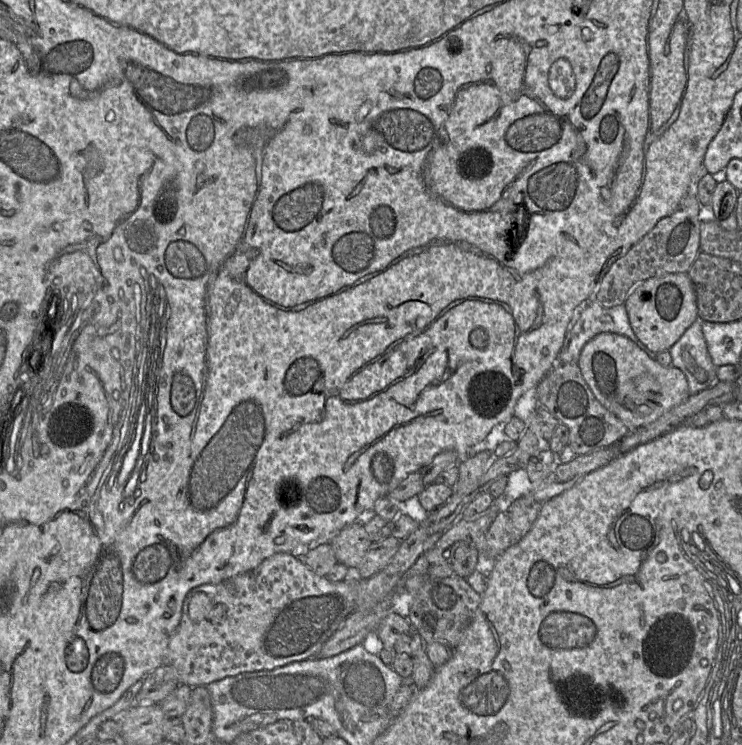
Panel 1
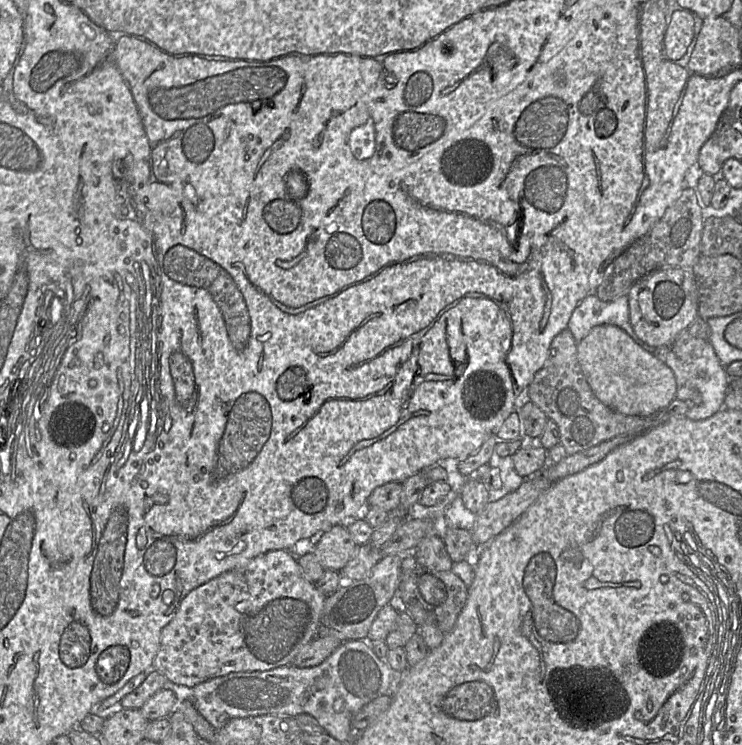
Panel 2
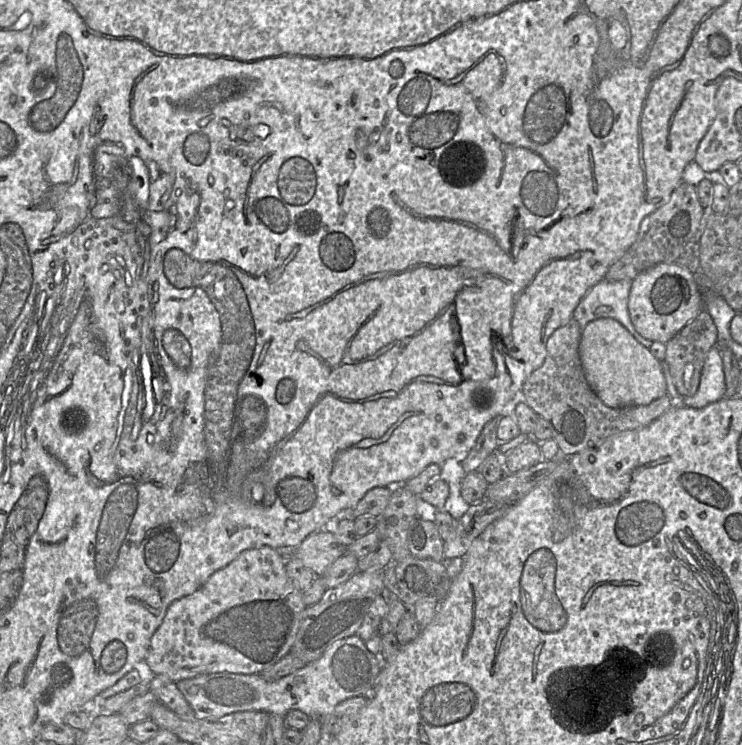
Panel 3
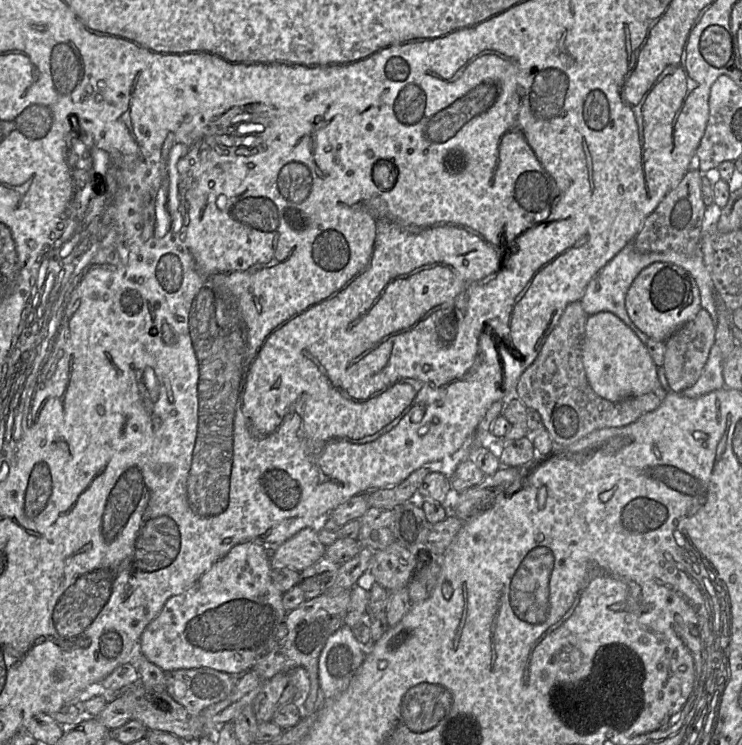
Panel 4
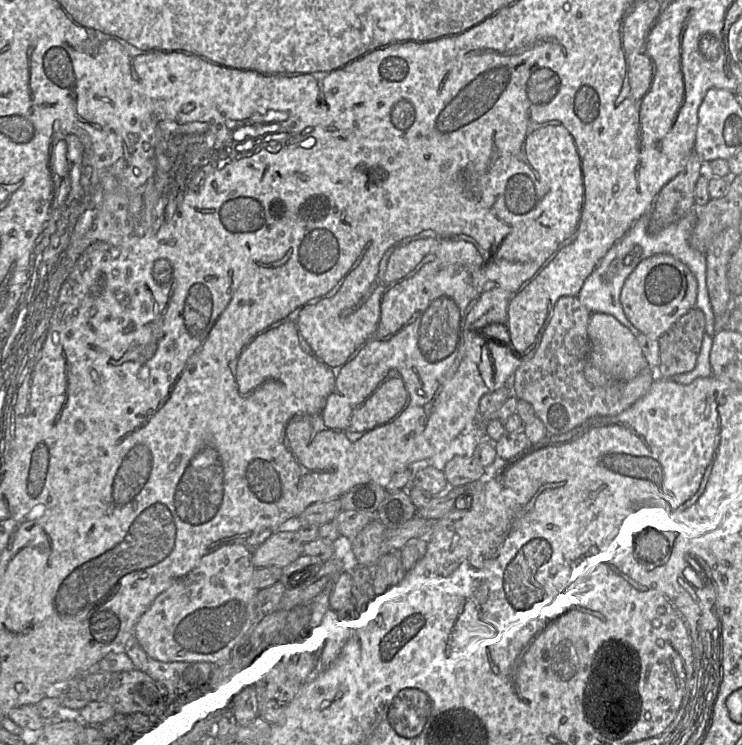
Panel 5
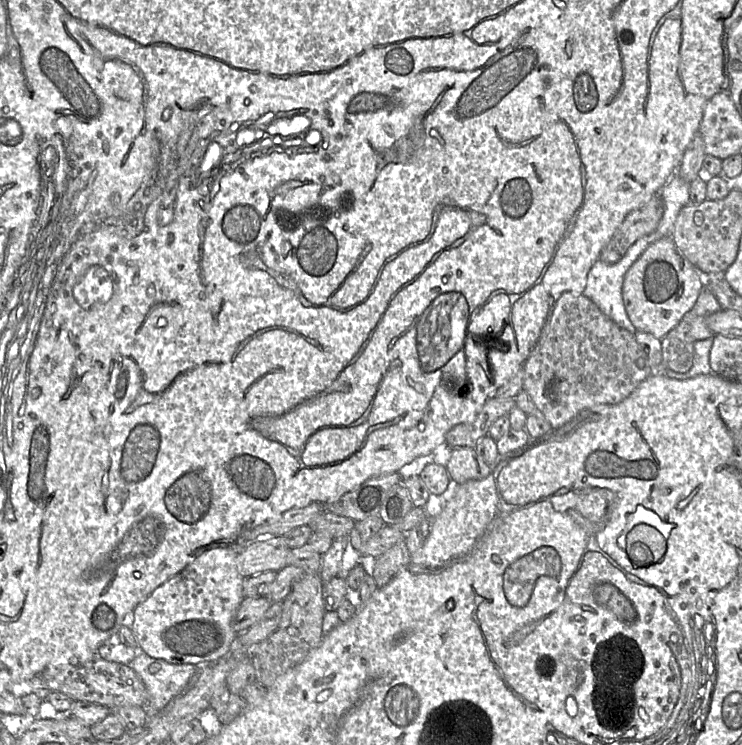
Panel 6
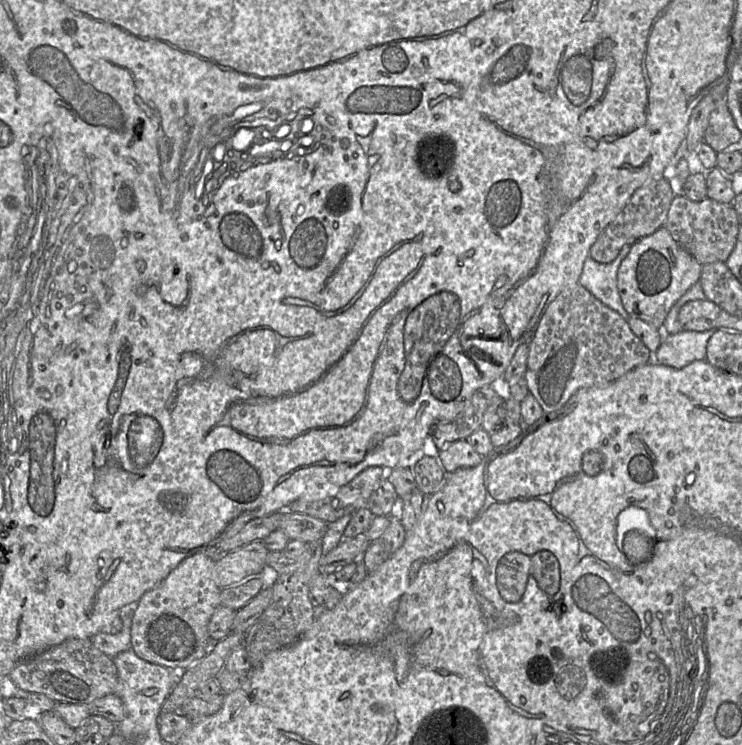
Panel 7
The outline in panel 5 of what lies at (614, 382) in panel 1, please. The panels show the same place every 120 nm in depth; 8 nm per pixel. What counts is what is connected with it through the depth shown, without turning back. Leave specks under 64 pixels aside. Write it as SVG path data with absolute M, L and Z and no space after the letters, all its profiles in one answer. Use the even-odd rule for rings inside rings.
M591 313L588 323L590 352L584 368L586 380L594 386L604 386L612 380L628 381L641 370L649 367L637 337L614 316L606 313Z

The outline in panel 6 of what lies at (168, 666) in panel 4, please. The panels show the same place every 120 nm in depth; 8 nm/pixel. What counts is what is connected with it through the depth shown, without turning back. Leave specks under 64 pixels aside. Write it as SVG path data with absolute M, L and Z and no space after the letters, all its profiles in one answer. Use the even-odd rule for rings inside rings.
M217 547L203 552L134 609L130 629L137 644L135 649L154 659L174 665L195 665L198 669L230 653L238 635L233 629L233 620L244 599L244 578L236 565L238 549L232 547Z

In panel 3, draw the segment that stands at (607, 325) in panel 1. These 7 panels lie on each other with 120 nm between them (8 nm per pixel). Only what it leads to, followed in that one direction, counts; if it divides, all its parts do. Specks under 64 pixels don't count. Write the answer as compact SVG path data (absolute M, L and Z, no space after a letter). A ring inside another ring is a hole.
M602 279L581 299L574 310L573 318L582 329L593 320L613 318L619 321L640 344L649 349L653 341L642 337L630 319L628 299L632 281L610 282Z

